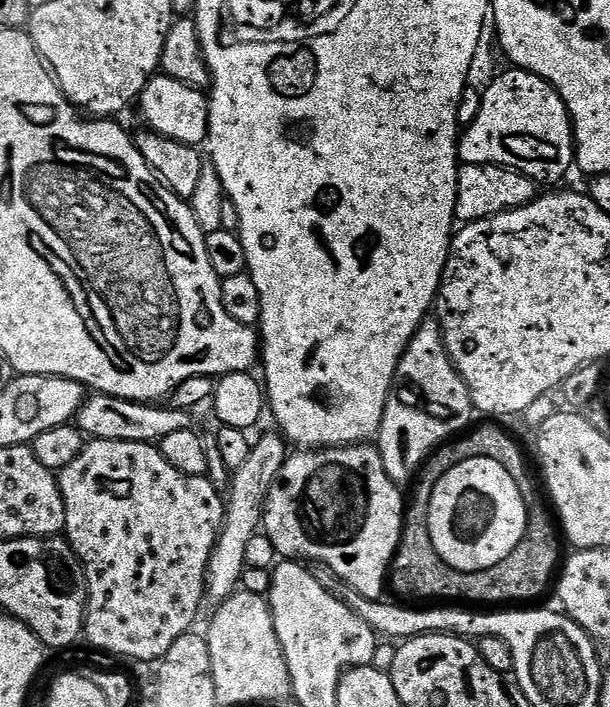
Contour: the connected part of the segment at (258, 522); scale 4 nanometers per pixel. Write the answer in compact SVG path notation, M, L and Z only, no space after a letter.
M273 430L265 436L255 437L250 458L246 458L245 464L237 472L231 473L232 493L226 496L224 527L220 529L220 536L208 563L206 596L209 601L223 602L241 587L241 576L246 569L246 545L250 543L250 538L254 538L261 531L268 492L273 484L277 483L282 466L287 462L289 455L289 441L285 440L279 431Z

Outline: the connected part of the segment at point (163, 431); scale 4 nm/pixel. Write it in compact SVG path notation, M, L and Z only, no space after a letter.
M92 394L85 399L80 413L76 416L75 423L85 437L94 440L156 444L177 430L192 428L194 422L190 416L187 411L180 411L169 406L157 406L152 402L120 400L117 396Z

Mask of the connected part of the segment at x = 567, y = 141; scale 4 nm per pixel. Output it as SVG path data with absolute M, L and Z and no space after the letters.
M509 67L509 72L504 72L489 88L483 89L484 97L482 106L478 110L478 118L470 122L464 129L460 138L460 158L465 164L500 164L503 168L513 168L522 174L526 174L530 179L535 180L537 185L552 186L555 180L560 180L568 171L573 171L576 158L576 136L572 133L572 119L568 113L568 107L562 102L558 90L550 82L546 82L538 74L527 72L525 68Z

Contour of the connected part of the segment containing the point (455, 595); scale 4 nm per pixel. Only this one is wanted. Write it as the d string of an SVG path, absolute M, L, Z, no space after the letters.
M452 442L445 443L436 449L431 456L428 457L426 463L421 467L418 473L418 479L415 481L416 493L413 494L412 500L407 505L404 514L404 525L412 524L412 528L404 528L400 533L400 547L397 548L395 557L400 560L400 564L408 564L408 572L394 572L394 584L396 588L404 596L418 598L421 592L424 592L421 601L424 602L460 602L464 600L472 606L516 606L519 600L528 600L524 602L536 602L540 595L548 588L548 583L553 583L554 577L557 575L558 569L562 564L562 555L560 556L560 540L562 544L562 536L558 531L557 521L554 519L553 513L549 512L528 512L528 528L524 532L522 542L518 542L518 546L506 558L502 558L502 562L498 562L498 566L490 566L481 572L463 572L457 568L451 568L450 565L444 568L446 561L440 564L442 557L436 560L439 554L432 556L434 546L428 548L428 544L424 544L424 540L420 540L420 536L430 537L430 530L424 532L424 512L430 514L430 498L434 494L434 486L438 486L440 474L449 472L455 466L458 459L456 448Z

